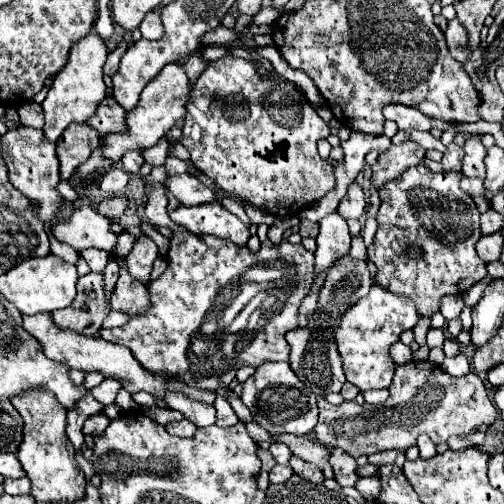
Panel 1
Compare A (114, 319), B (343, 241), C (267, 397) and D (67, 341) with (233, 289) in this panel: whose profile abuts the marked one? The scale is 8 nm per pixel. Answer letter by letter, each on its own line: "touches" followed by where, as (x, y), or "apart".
A: touches (117, 326)
B: touches (314, 261)
C: touches (272, 361)
D: touches (131, 355)

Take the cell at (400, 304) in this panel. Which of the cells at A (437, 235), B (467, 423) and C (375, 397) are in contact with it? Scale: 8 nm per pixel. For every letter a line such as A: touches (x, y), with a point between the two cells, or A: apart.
A: touches (402, 294)
B: touches (393, 376)
C: touches (375, 388)

